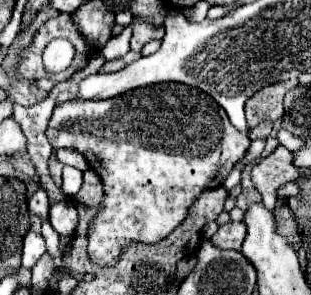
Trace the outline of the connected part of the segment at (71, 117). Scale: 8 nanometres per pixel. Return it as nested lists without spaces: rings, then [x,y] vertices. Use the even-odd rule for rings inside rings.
[[[153,84],[135,88],[119,98],[81,102],[71,100],[55,106],[45,130],[53,148],[71,148],[85,156],[89,168],[103,180],[105,198],[101,212],[89,226],[89,256],[99,266],[111,266],[129,242],[159,242],[187,216],[189,206],[203,190],[217,188],[225,182],[231,168],[243,158],[251,140],[241,134],[227,118],[225,110],[205,92],[185,84]]]

